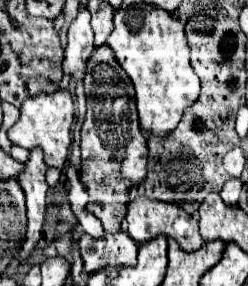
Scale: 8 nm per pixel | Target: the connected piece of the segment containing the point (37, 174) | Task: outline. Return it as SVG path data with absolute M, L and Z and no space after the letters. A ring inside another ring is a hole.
M39 148L29 150L29 160L23 164L21 174L17 176L27 198L27 218L29 218L27 240L23 244L23 252L19 254L19 262L27 260L37 240L41 238L41 226L43 226L43 216L45 216L45 206L47 206L45 194L49 190L45 182L45 170L47 166L43 162L43 150Z

